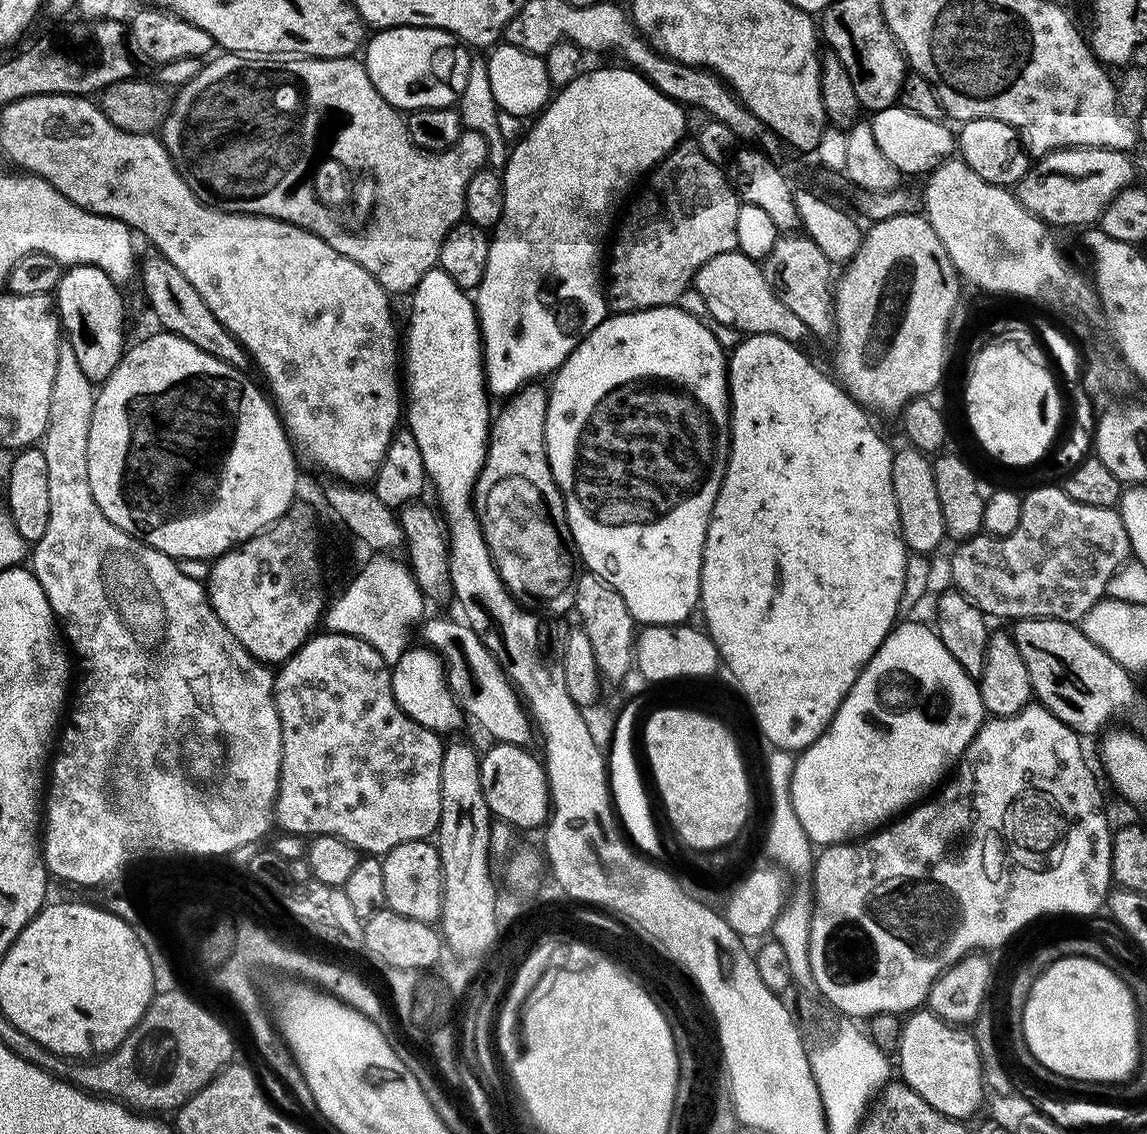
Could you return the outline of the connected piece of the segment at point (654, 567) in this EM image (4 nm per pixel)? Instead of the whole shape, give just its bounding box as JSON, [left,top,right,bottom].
[546,306,730,626]

